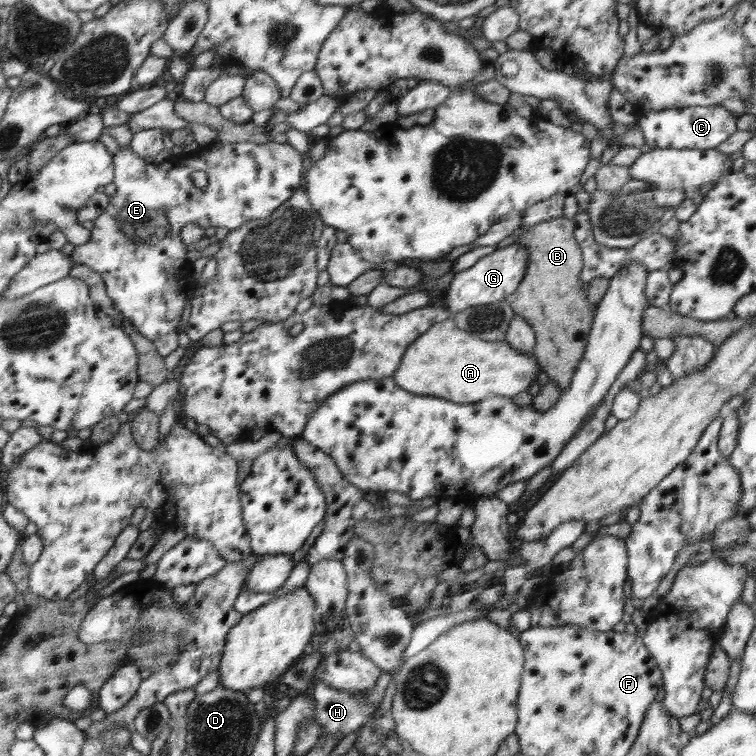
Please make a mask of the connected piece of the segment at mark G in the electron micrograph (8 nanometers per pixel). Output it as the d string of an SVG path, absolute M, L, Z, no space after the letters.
M511 244L501 249L496 249L491 255L480 259L474 267L468 268L454 275L448 287L448 297L444 308L452 315L478 304L492 304L498 300L506 299L515 290L522 280L527 264L528 250L520 244Z

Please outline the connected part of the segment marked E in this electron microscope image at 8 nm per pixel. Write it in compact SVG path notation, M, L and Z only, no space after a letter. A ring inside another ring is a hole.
M274 140L260 144L256 144L252 141L237 143L215 141L193 154L172 155L171 158L161 164L150 164L150 162L145 160L139 152L136 152L131 146L127 146L120 148L115 154L115 166L115 185L117 186L117 192L111 196L112 202L104 211L104 214L95 220L92 240L90 240L88 244L84 244L84 246L76 245L75 250L72 253L72 258L76 263L82 263L89 266L91 269L101 274L105 280L108 295L114 300L116 307L137 326L136 329L138 329L138 332L144 334L144 336L154 342L156 342L158 337L180 330L183 316L187 311L188 296L192 290L194 290L194 281L192 280L192 270L194 270L194 266L188 262L188 248L186 247L187 244L184 242L182 230L184 230L188 224L199 224L204 228L227 228L229 231L234 231L236 228L242 226L242 224L250 222L250 220L268 218L274 210L281 204L284 204L284 202L294 194L296 188L300 188L300 186L296 186L296 184L302 184L302 154L300 154L298 150L294 150L292 146L288 146L288 142L278 143ZM200 171L207 173L209 180L207 187L198 188L196 182L194 182L194 178L192 178L194 172Z

